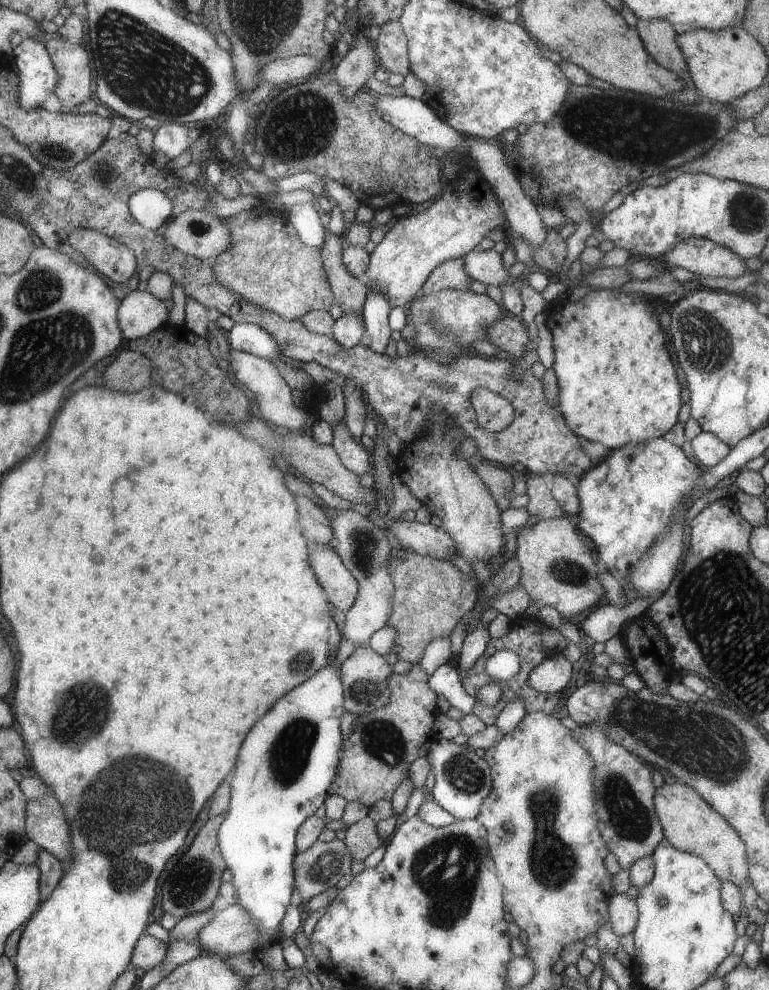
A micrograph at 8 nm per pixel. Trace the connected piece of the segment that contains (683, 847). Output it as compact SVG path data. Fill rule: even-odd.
M663 784L655 793L655 810L663 824L664 835L678 851L699 855L711 866L721 882L749 882L747 848L739 832L690 786Z

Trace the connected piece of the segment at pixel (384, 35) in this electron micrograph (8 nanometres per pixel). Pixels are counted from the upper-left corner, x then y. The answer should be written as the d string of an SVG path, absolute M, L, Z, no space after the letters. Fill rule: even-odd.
M392 20L375 30L374 46L379 67L406 77L411 73L410 45L403 24Z

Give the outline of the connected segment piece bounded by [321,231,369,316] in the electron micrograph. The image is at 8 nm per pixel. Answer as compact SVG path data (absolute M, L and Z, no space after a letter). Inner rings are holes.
M328 231L328 238L321 247L324 267L328 272L331 291L335 292L336 304L342 308L344 314L354 312L362 316L369 288L361 278L354 277L344 267L342 242L342 236L335 236Z

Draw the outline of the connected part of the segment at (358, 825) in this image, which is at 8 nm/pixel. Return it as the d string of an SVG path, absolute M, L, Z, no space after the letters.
M366 816L349 826L343 841L353 860L363 861L377 848L383 846L383 841L377 832L377 823Z

